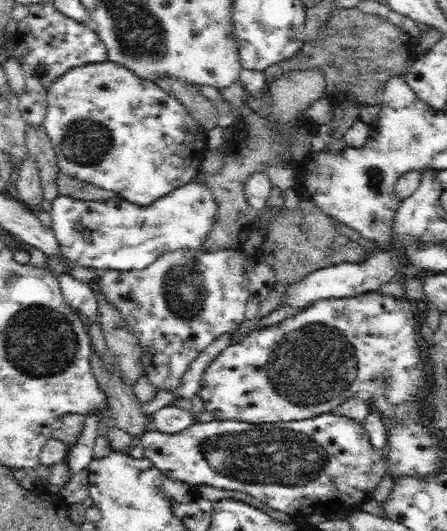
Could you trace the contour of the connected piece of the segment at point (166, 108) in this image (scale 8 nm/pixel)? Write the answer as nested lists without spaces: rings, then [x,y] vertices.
[[[106,61],[85,64],[67,70],[60,78],[54,81],[53,86],[48,90],[47,101],[47,111],[41,125],[48,133],[52,147],[54,147],[54,153],[56,153],[56,159],[58,159],[59,172],[70,175],[70,177],[78,180],[89,182],[91,185],[96,185],[106,190],[113,190],[128,202],[134,202],[134,204],[140,204],[140,206],[148,206],[154,200],[166,196],[166,194],[179,186],[184,186],[187,182],[194,179],[194,176],[201,169],[208,167],[210,147],[212,145],[209,140],[209,133],[204,130],[203,126],[194,119],[194,115],[186,110],[186,107],[178,99],[173,98],[162,90],[162,88],[159,88],[155,81],[144,80],[136,76],[136,73],[126,68],[126,66],[112,61]]]

